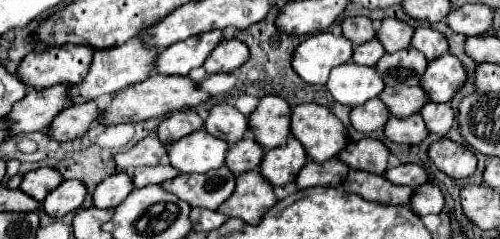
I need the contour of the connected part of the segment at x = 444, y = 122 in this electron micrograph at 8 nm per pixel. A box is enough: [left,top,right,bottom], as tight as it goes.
[420,102,454,136]

